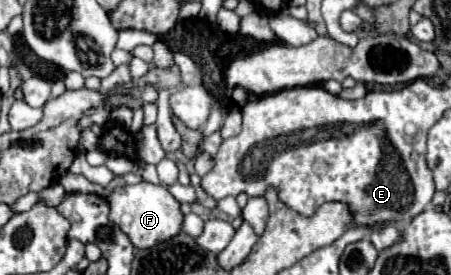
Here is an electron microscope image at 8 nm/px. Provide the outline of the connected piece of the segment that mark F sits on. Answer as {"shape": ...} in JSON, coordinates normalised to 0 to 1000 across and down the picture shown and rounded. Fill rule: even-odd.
{"shape":[[[310,658],[302,673],[266,680],[239,716],[239,745],[244,745],[244,796],[262,811],[271,840],[279,840],[279,855],[306,905],[341,898],[368,869],[381,869],[404,833],[408,782],[399,775],[399,738],[377,709],[377,695],[364,673]]]}

